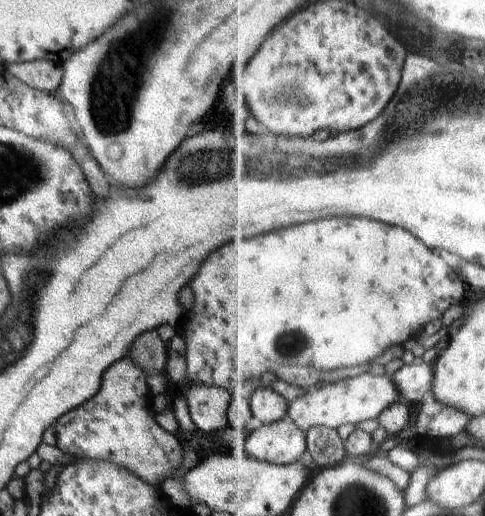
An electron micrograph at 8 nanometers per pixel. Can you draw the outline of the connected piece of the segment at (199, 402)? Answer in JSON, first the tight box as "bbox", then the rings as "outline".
{"bbox":[185,384,234,432],"outline":[[[195,384],[185,388],[189,416],[198,431],[219,432],[228,427],[226,410],[234,390]]]}

